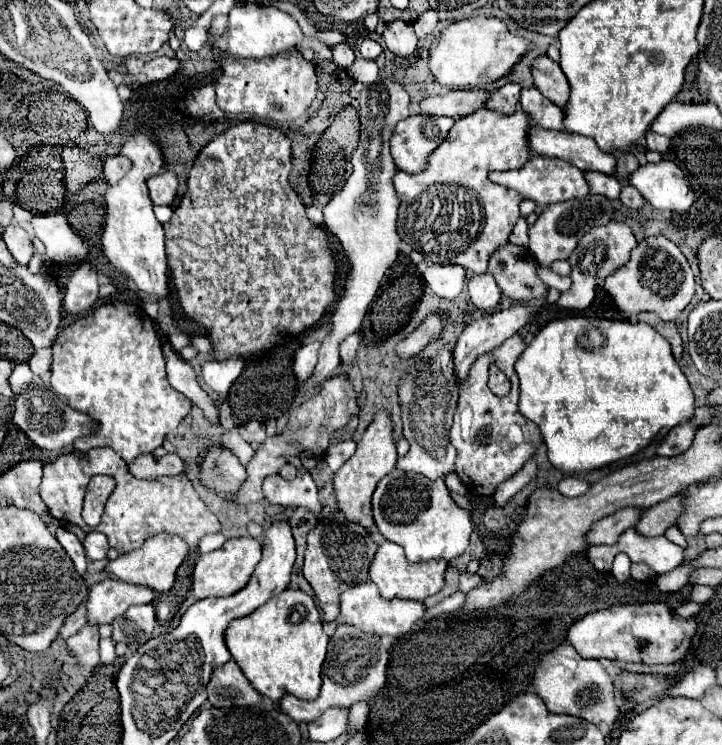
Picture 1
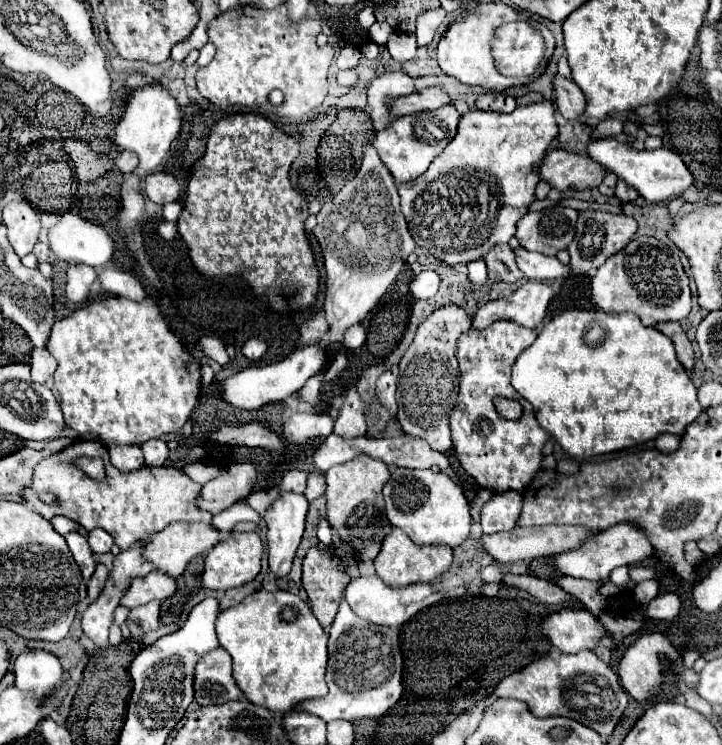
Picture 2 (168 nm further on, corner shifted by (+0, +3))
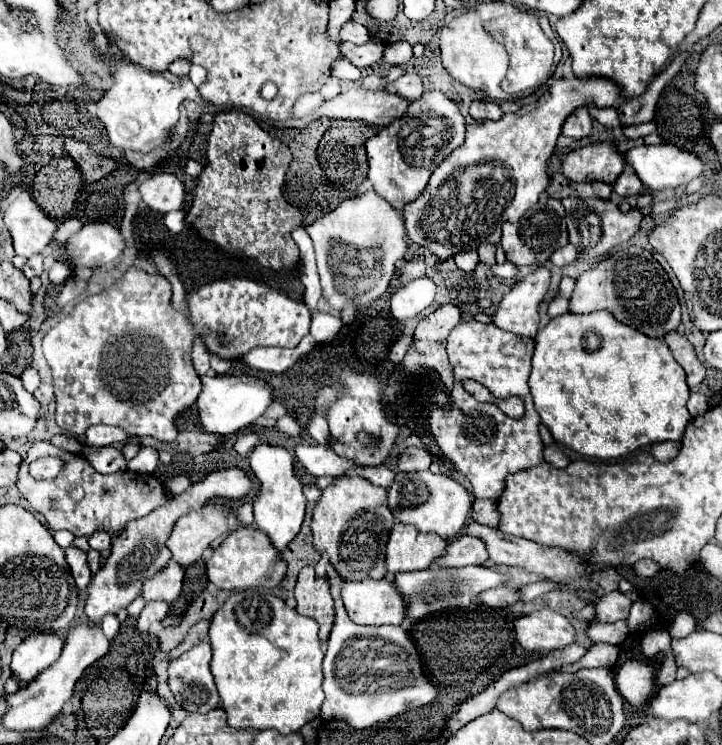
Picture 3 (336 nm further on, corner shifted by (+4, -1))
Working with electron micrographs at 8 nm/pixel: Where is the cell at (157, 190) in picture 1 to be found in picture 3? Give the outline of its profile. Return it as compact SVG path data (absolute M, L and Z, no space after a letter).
M155 173L139 187L143 201L157 213L169 213L181 209L185 199L183 183L169 173Z

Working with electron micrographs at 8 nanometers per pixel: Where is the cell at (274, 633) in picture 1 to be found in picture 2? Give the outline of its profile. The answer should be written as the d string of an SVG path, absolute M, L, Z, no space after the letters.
M255 591L245 597L241 603L221 611L215 621L219 645L233 659L233 679L243 695L253 703L261 705L273 713L287 715L301 701L325 697L328 687L325 685L325 667L328 661L328 634L319 625L317 617L311 613L309 605L293 593L287 591Z

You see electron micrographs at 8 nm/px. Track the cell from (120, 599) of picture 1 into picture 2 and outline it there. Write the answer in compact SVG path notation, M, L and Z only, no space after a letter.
M155 569L153 573L149 573L147 577L137 577L133 579L131 587L127 589L125 597L121 599L121 605L127 605L127 607L139 607L139 605L145 605L153 599L167 599L175 593L177 589L177 579Z

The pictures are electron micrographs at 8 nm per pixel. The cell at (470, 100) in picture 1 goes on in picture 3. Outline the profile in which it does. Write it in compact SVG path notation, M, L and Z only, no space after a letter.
M353 87L327 101L319 109L319 115L331 119L357 119L385 127L393 119L401 117L409 105L411 101L405 101L405 97L397 97L387 91L363 91L361 87Z

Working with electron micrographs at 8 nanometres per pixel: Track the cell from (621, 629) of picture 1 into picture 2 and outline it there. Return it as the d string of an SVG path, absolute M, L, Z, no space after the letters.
M559 609L539 623L539 631L561 653L593 649L607 635L603 623L585 609Z

